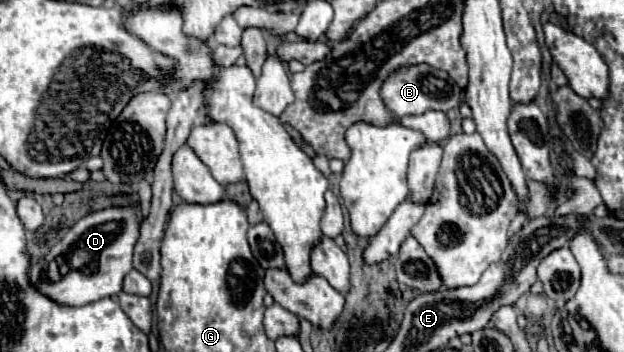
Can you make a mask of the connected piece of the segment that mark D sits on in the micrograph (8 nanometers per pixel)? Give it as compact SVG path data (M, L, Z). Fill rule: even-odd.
M111 207L89 213L49 249L45 261L29 269L29 281L45 297L59 301L59 305L81 307L101 297L113 297L121 291L123 277L133 269L131 257L137 237L139 221L133 207Z

